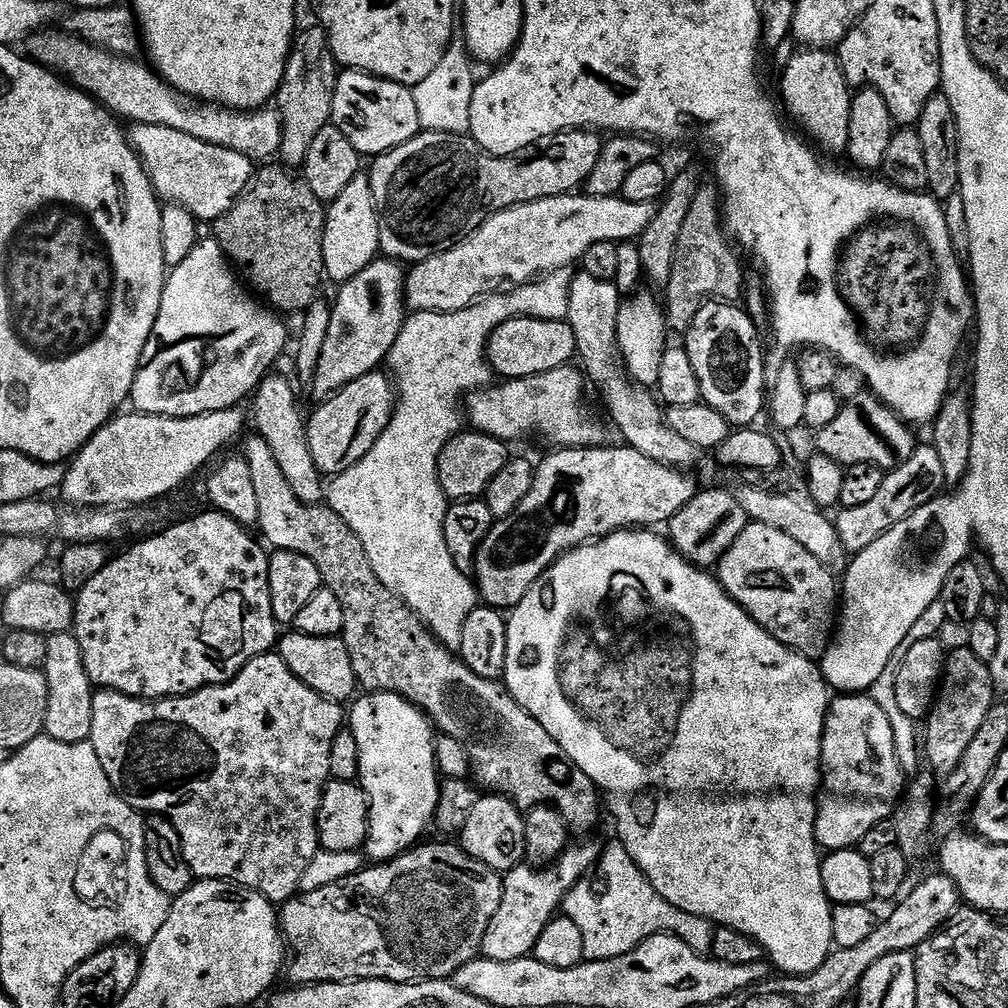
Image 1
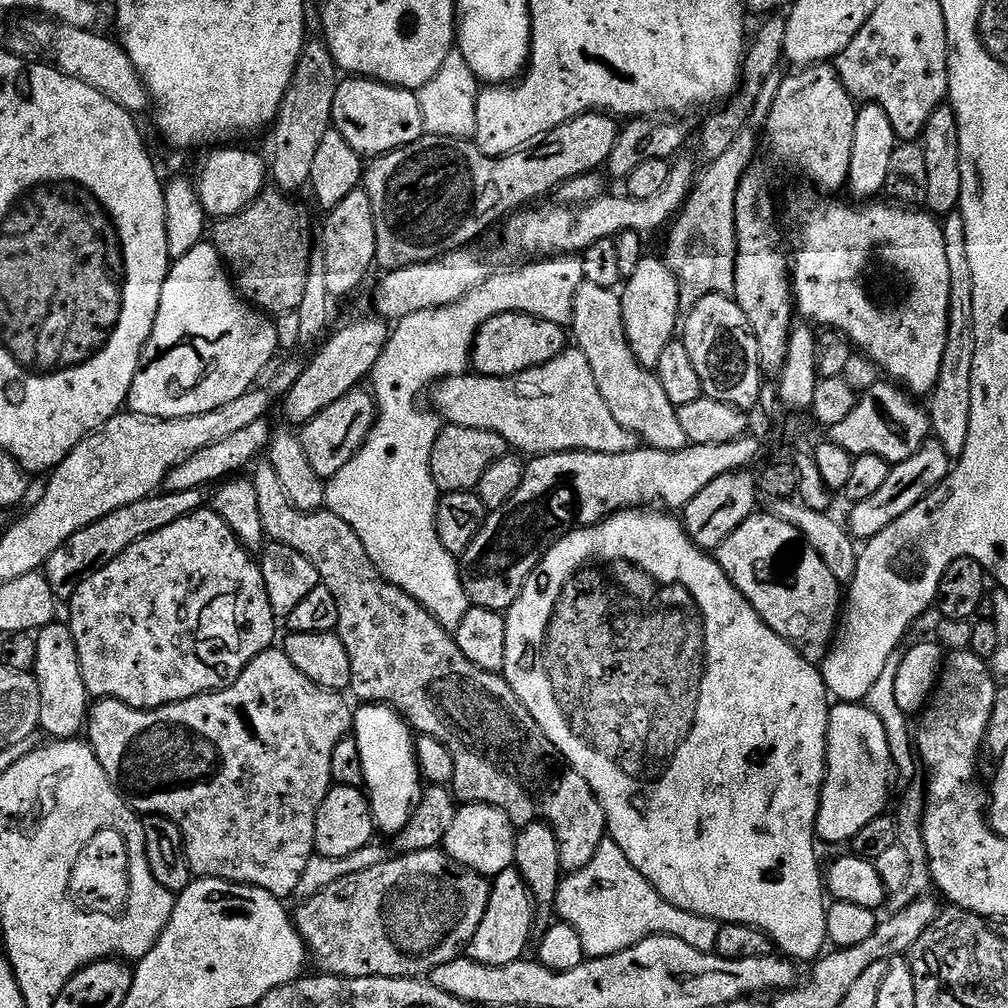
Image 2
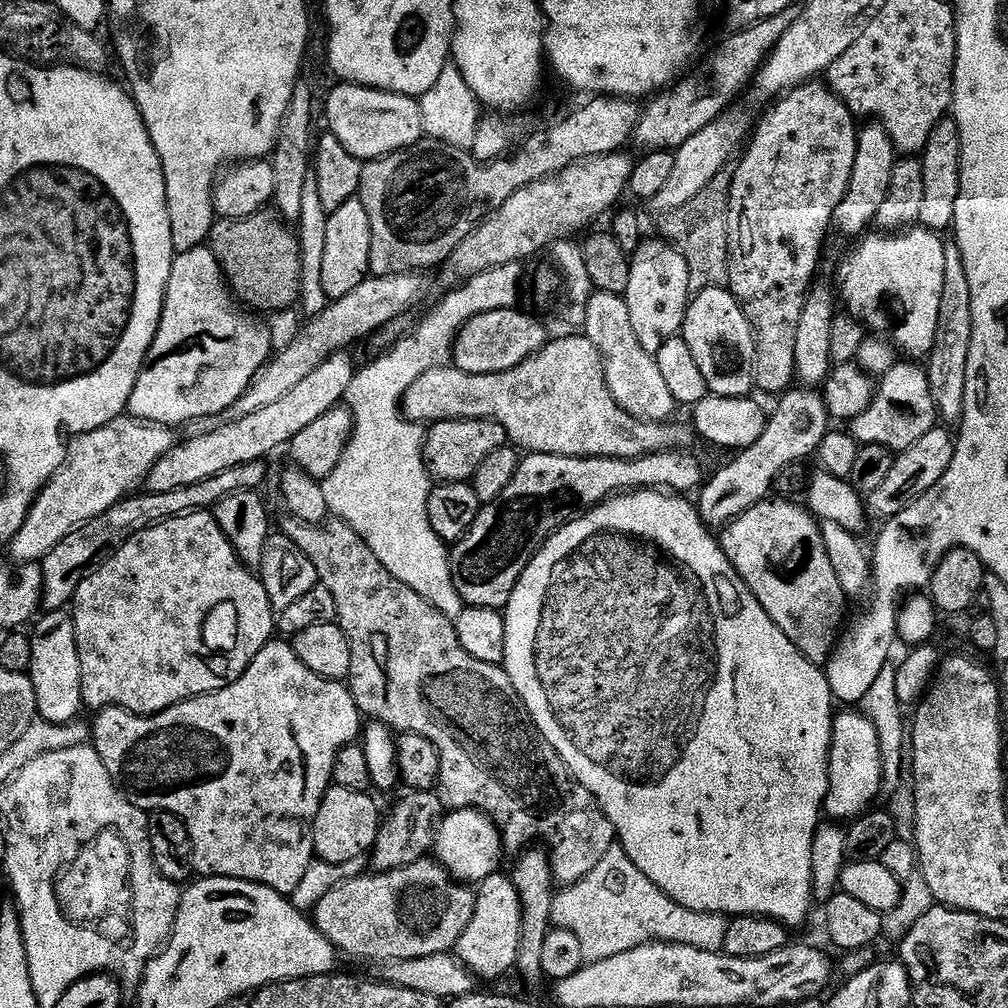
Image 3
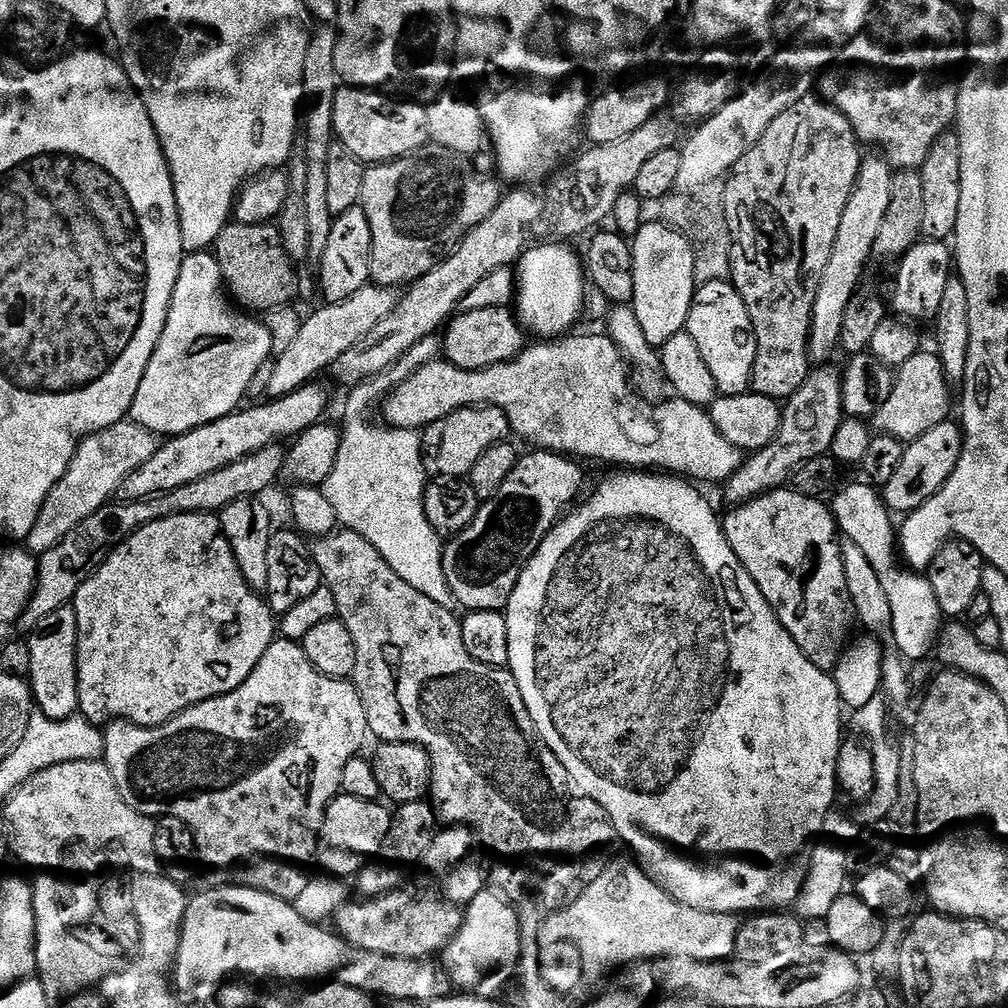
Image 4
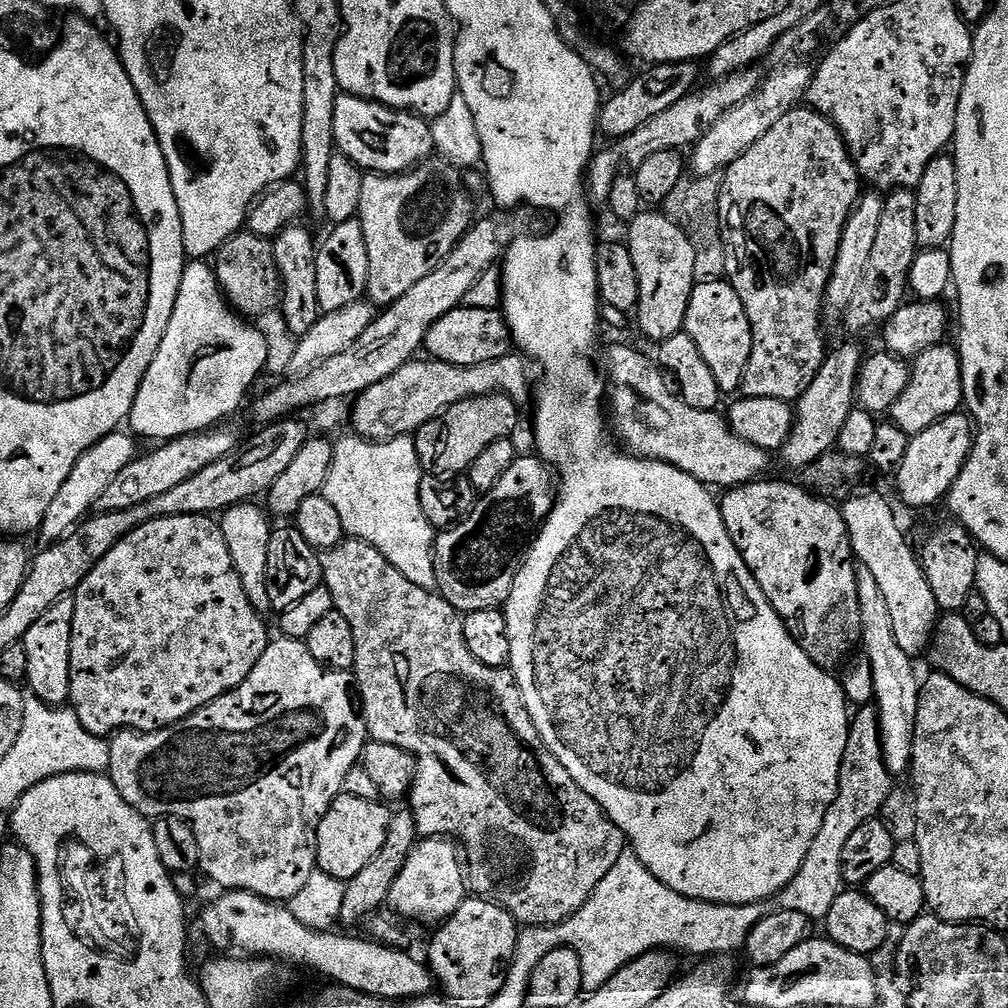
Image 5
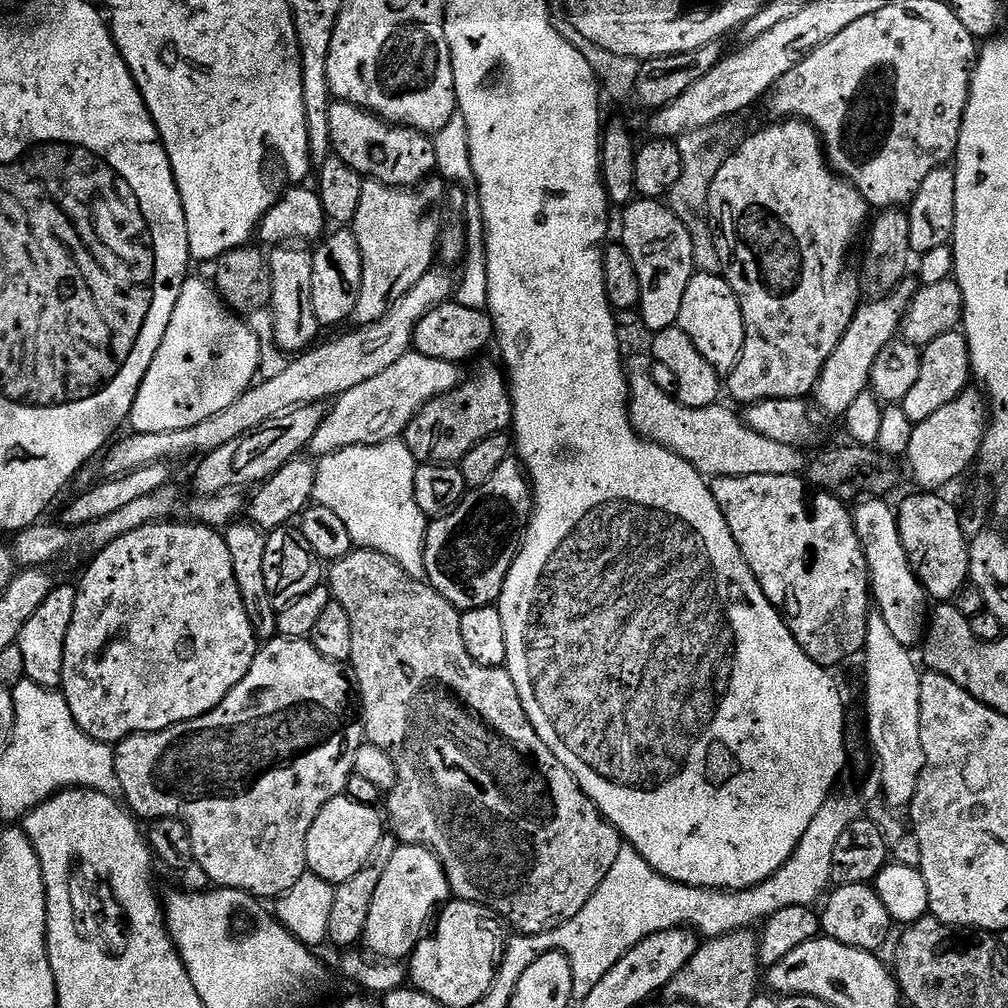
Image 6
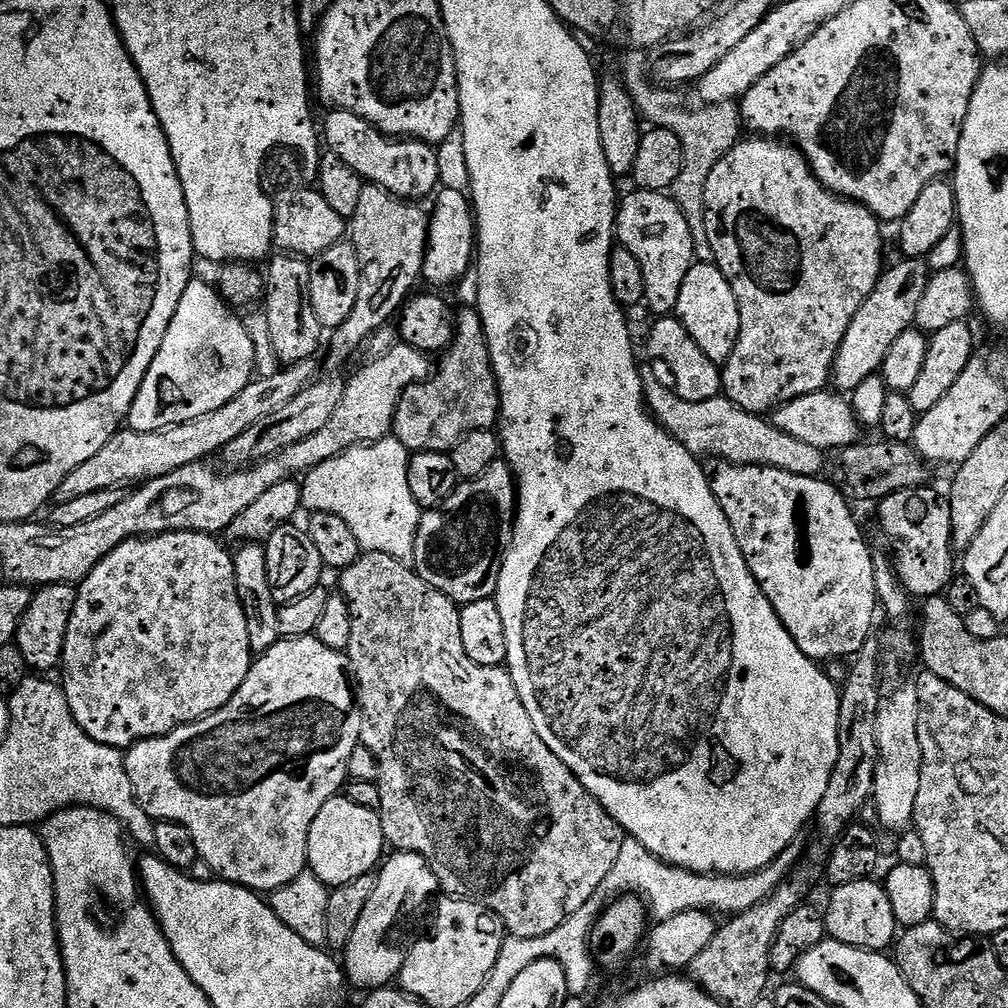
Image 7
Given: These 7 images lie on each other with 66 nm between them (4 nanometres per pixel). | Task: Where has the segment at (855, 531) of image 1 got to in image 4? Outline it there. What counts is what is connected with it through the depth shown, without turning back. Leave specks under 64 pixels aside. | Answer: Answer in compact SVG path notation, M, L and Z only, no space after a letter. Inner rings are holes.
M945 422L934 426L925 436L909 443L904 449L904 457L894 470L894 478L882 490L882 501L892 514L907 514L920 508L950 478L964 445L964 433L959 423Z

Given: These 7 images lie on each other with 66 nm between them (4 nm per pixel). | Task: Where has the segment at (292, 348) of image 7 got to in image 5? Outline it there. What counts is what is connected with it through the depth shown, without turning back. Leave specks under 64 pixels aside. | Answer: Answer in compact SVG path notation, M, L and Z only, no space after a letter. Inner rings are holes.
M297 222L289 228L283 228L272 240L274 262L278 262L280 275L279 310L285 316L286 324L296 338L306 335L322 315L318 302L318 266L316 265L318 240L312 237L310 229L303 228L302 225L303 223Z

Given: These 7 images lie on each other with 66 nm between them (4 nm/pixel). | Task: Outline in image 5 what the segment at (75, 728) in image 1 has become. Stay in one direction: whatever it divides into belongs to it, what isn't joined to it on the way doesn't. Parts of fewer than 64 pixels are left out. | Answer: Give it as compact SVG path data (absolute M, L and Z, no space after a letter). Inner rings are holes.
M71 595L62 597L30 630L26 630L22 641L26 650L26 662L28 663L27 687L30 686L31 695L42 702L53 706L64 706L69 703L70 694L70 638L74 630L74 606L75 599Z

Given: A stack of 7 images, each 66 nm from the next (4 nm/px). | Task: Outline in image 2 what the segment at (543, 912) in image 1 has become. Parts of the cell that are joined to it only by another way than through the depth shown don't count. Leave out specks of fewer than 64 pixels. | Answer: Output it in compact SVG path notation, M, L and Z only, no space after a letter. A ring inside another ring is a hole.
M515 867L502 870L491 881L492 897L486 908L486 918L478 926L478 934L470 942L467 955L482 966L510 966L510 962L525 959L528 939L533 939L536 910L532 896Z

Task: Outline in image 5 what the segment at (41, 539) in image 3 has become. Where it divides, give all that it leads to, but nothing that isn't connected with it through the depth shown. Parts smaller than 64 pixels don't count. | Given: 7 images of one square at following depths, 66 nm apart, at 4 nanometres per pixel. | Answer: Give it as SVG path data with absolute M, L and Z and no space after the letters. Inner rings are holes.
M117 430L106 438L100 439L86 454L78 458L74 470L70 470L70 478L62 482L62 490L58 490L54 502L50 502L50 510L46 510L46 518L40 524L39 535L45 536L45 541L55 542L64 539L77 524L81 523L95 509L96 502L106 486L118 478L124 467L136 459L137 441L129 434L122 434L123 431Z

